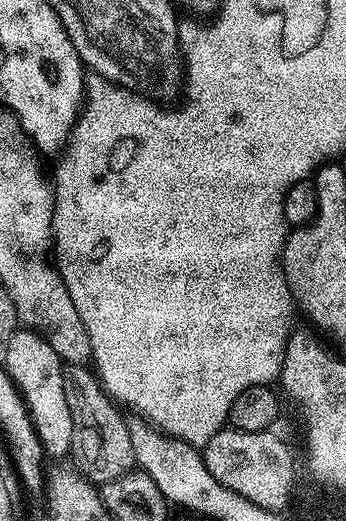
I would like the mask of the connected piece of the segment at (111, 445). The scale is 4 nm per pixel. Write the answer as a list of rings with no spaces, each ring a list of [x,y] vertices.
[[[84,364],[69,365],[64,372],[64,391],[66,392],[66,404],[70,404],[70,416],[72,417],[74,437],[71,453],[76,454],[76,462],[80,465],[78,467],[79,473],[93,484],[114,482],[133,473],[136,466],[136,457],[134,456],[134,444],[130,444],[129,419],[120,415],[122,413],[121,407],[109,398],[95,373]]]

